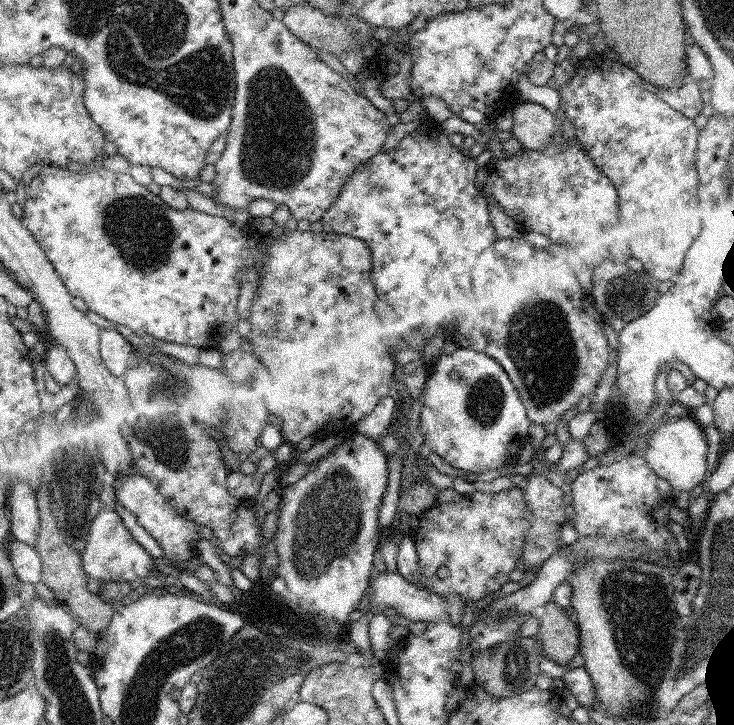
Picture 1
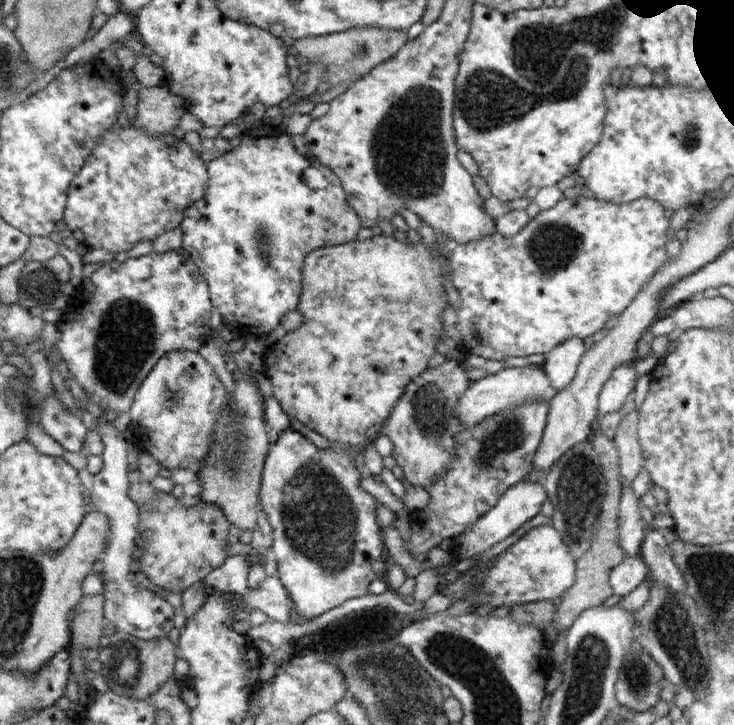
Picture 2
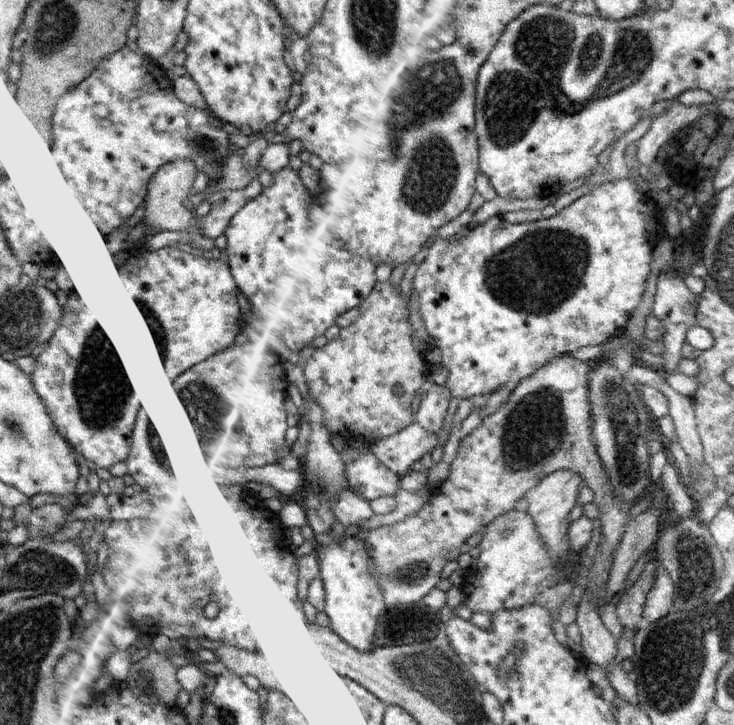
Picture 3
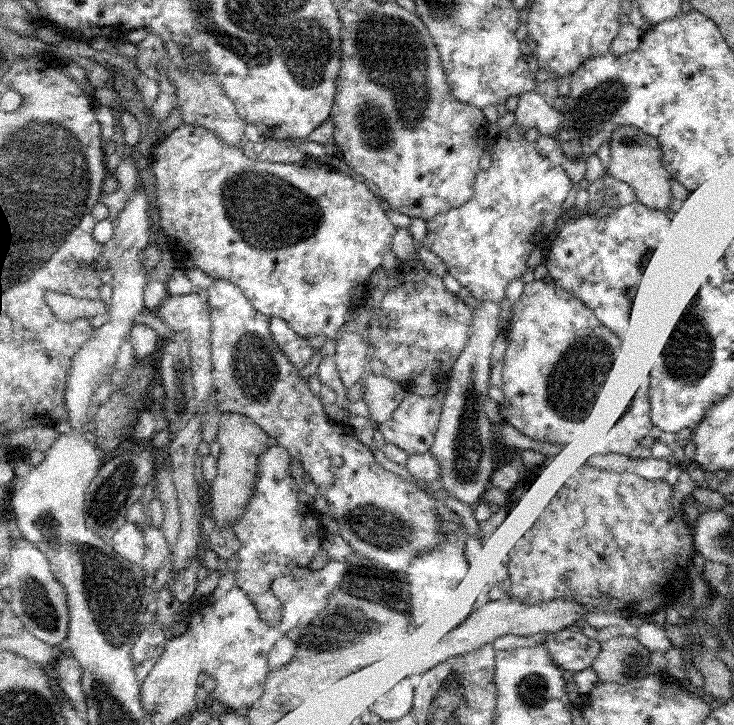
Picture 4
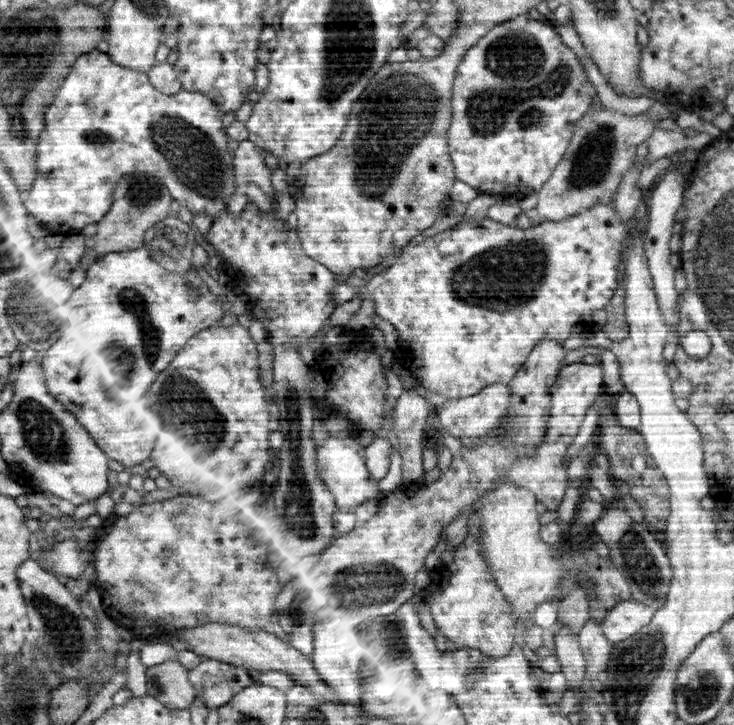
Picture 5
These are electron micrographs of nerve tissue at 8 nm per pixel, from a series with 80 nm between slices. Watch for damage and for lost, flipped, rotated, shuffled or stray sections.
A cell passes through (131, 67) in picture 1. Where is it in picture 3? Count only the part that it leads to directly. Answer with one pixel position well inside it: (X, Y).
(562, 89)

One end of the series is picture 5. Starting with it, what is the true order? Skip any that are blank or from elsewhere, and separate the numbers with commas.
5, 4, 3, 1, 2

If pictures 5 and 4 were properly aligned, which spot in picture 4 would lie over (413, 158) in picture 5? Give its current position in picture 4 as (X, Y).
(378, 101)

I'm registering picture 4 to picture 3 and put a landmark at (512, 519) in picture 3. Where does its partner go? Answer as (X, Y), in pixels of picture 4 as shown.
(263, 458)

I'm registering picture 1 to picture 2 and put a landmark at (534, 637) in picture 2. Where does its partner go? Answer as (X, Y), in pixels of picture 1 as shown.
(109, 621)

